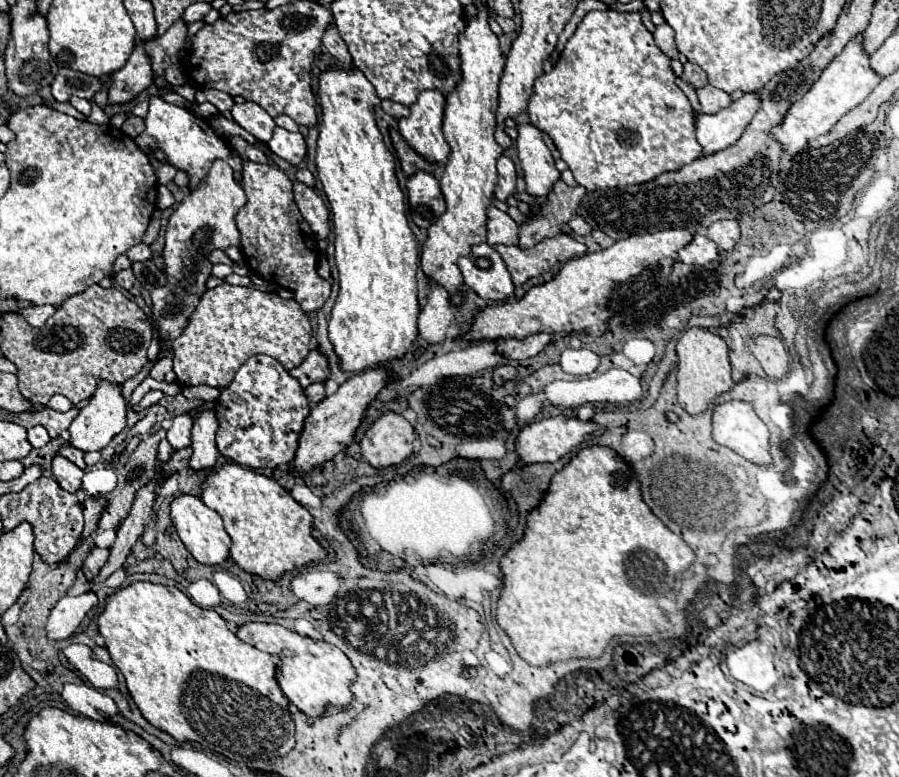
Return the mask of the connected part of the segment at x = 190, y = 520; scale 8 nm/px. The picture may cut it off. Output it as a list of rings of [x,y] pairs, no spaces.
[[[179,495],[179,497],[175,497],[173,503],[171,503],[171,521],[173,521],[175,529],[177,529],[179,539],[183,541],[187,551],[199,563],[219,565],[229,557],[231,539],[229,539],[227,531],[223,529],[221,517],[213,509],[209,509],[199,497],[195,497],[195,495]]]

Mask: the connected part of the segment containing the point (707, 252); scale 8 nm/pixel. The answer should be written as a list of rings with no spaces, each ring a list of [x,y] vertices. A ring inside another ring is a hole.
[[[701,233],[693,235],[693,241],[679,251],[679,261],[691,265],[707,265],[719,257],[719,247]]]

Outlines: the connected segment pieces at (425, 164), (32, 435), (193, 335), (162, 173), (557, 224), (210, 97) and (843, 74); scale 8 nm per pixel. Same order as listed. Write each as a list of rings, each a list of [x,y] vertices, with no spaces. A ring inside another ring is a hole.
[[[391,129],[391,139],[393,139],[393,145],[397,149],[397,155],[399,155],[399,161],[401,161],[401,167],[407,175],[413,175],[417,171],[427,171],[427,173],[433,173],[437,169],[437,165],[429,163],[427,159],[423,159],[419,153],[415,153],[401,137],[399,131]]]
[[[35,425],[35,427],[27,429],[27,439],[33,447],[43,447],[49,441],[49,433],[43,425]]]
[[[217,285],[215,289],[209,289],[197,309],[193,311],[189,325],[185,331],[173,341],[173,371],[177,375],[177,381],[185,387],[189,385],[209,385],[209,387],[227,387],[237,369],[253,355],[267,353],[283,363],[285,369],[295,369],[303,363],[303,359],[309,353],[311,345],[311,323],[309,317],[299,309],[295,299],[281,299],[277,293],[265,293],[259,289],[249,287],[235,287],[235,285]]]
[[[151,157],[151,163],[155,165],[157,183],[161,183],[161,185],[167,185],[167,183],[175,177],[175,173],[177,173],[177,169],[175,169],[173,165],[161,165],[161,163],[157,163],[153,157]]]
[[[561,179],[551,187],[545,207],[527,217],[519,227],[519,247],[529,249],[547,237],[561,233],[561,225],[569,223],[587,191],[583,187],[567,187]]]
[[[199,89],[196,90],[194,103],[203,102],[212,103],[220,113],[230,111],[234,105],[234,100],[230,95],[216,89]]]
[[[857,35],[845,47],[845,51],[827,65],[821,79],[815,81],[811,89],[787,109],[787,113],[783,115],[783,121],[771,127],[771,135],[775,137],[777,143],[783,145],[785,153],[795,155],[803,151],[811,139],[829,133],[833,125],[837,125],[837,121],[843,115],[847,115],[853,107],[857,107],[875,89],[879,81],[881,77],[869,67],[869,57],[861,49],[861,35]]]

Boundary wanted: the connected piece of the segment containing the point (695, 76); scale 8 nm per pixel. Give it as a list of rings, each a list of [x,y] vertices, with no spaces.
[[[685,63],[685,71],[683,71],[683,75],[681,75],[687,83],[691,83],[693,87],[699,87],[699,85],[707,85],[707,73],[699,67],[699,65],[695,65],[695,63]]]

